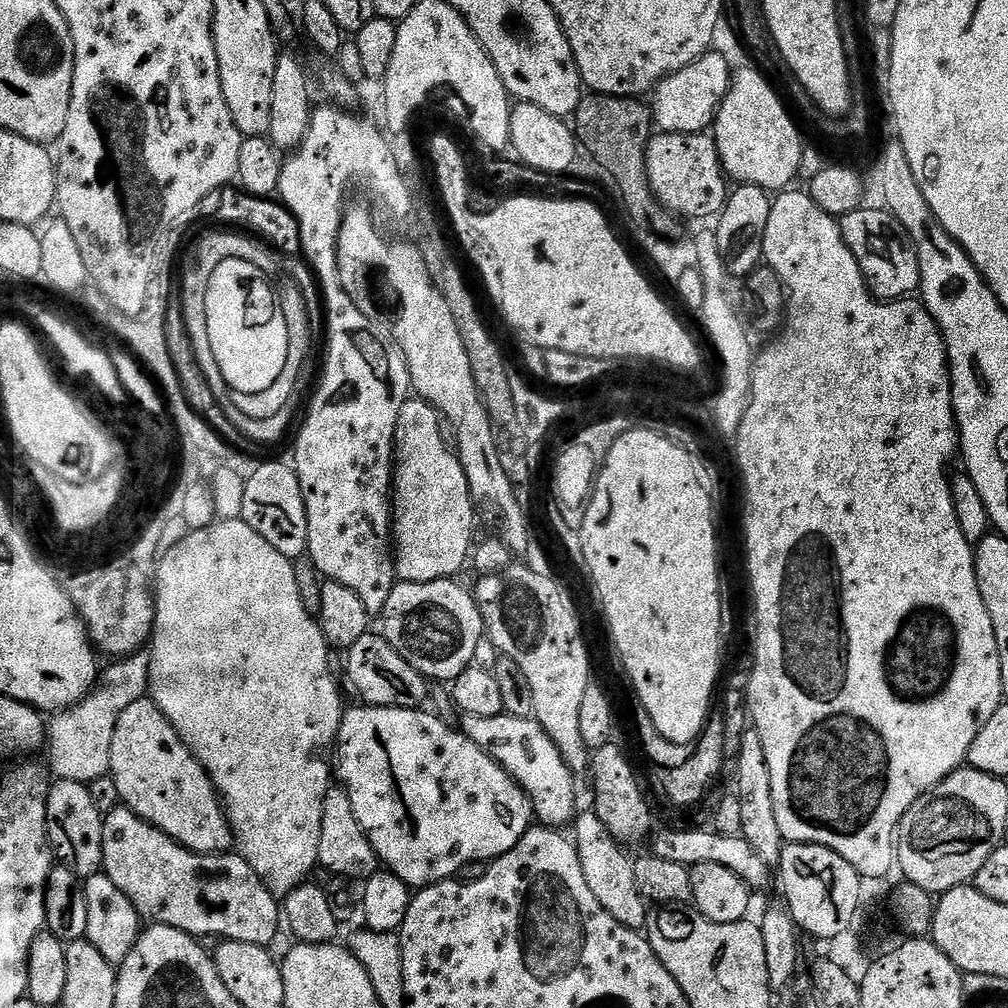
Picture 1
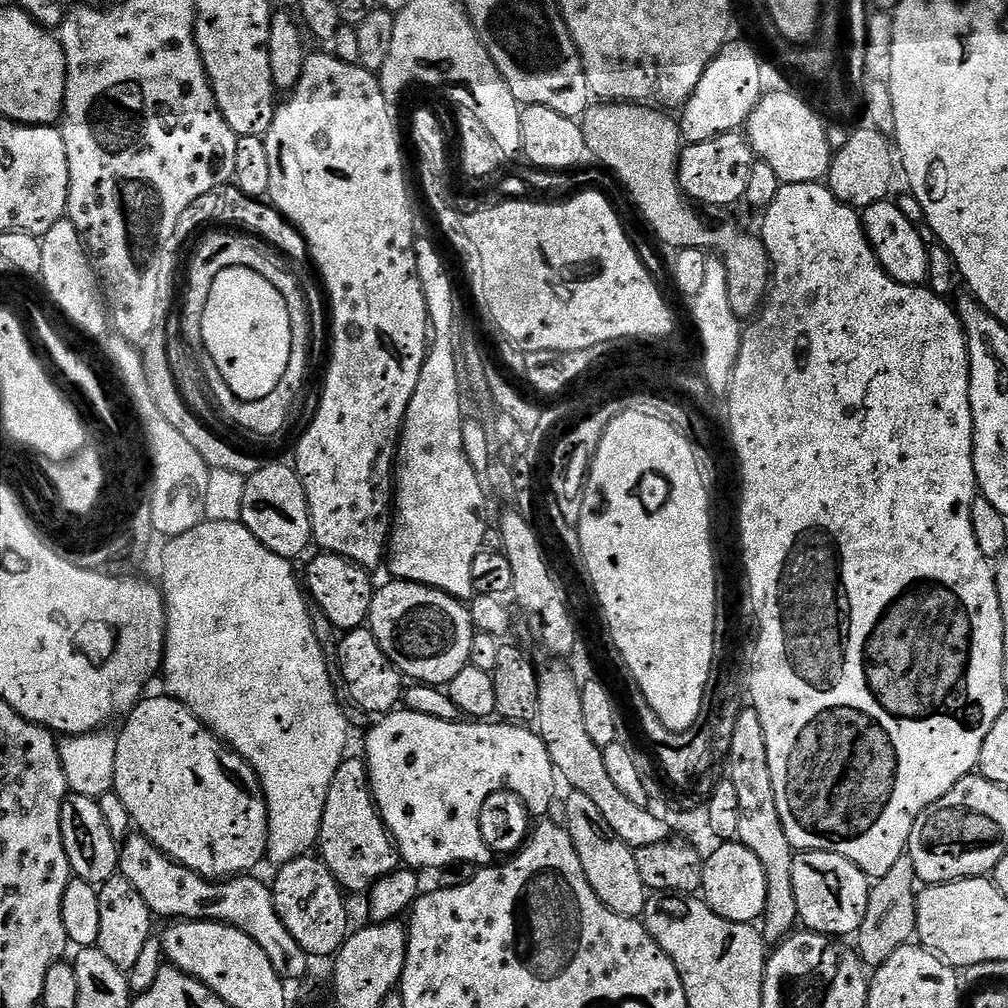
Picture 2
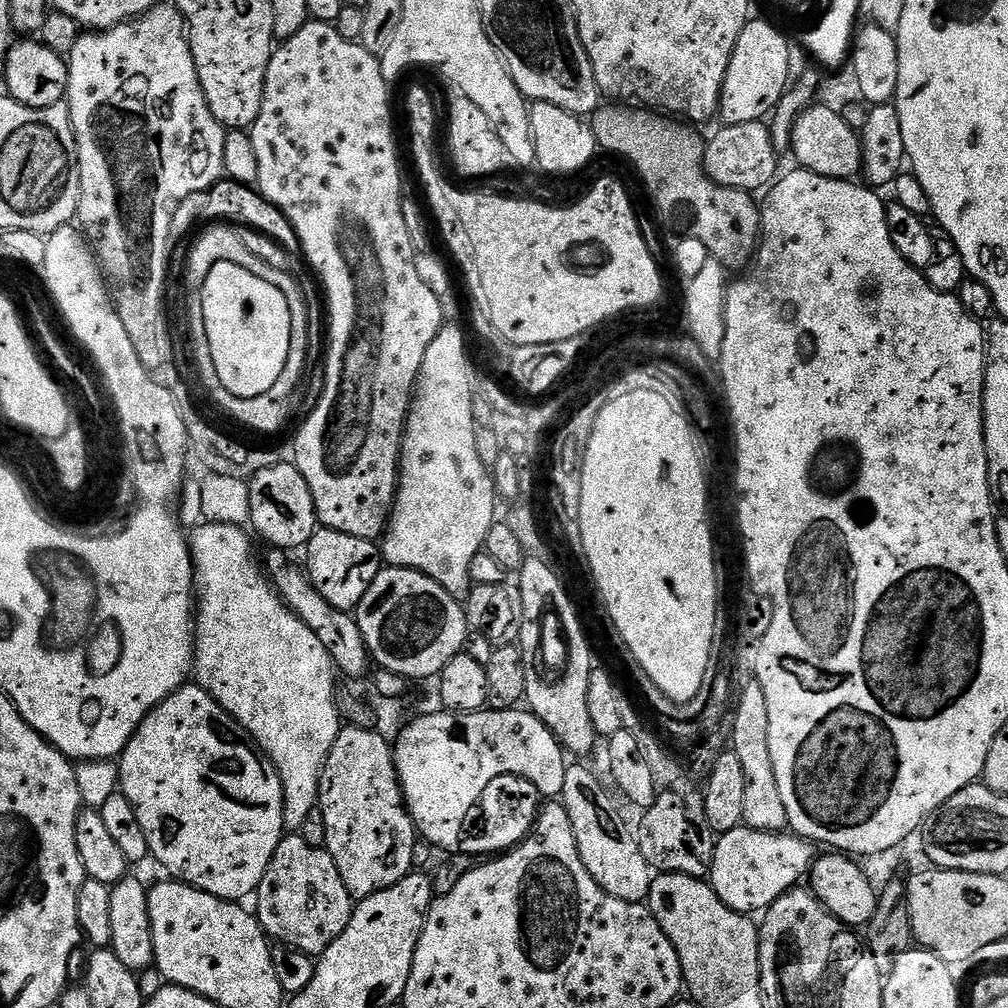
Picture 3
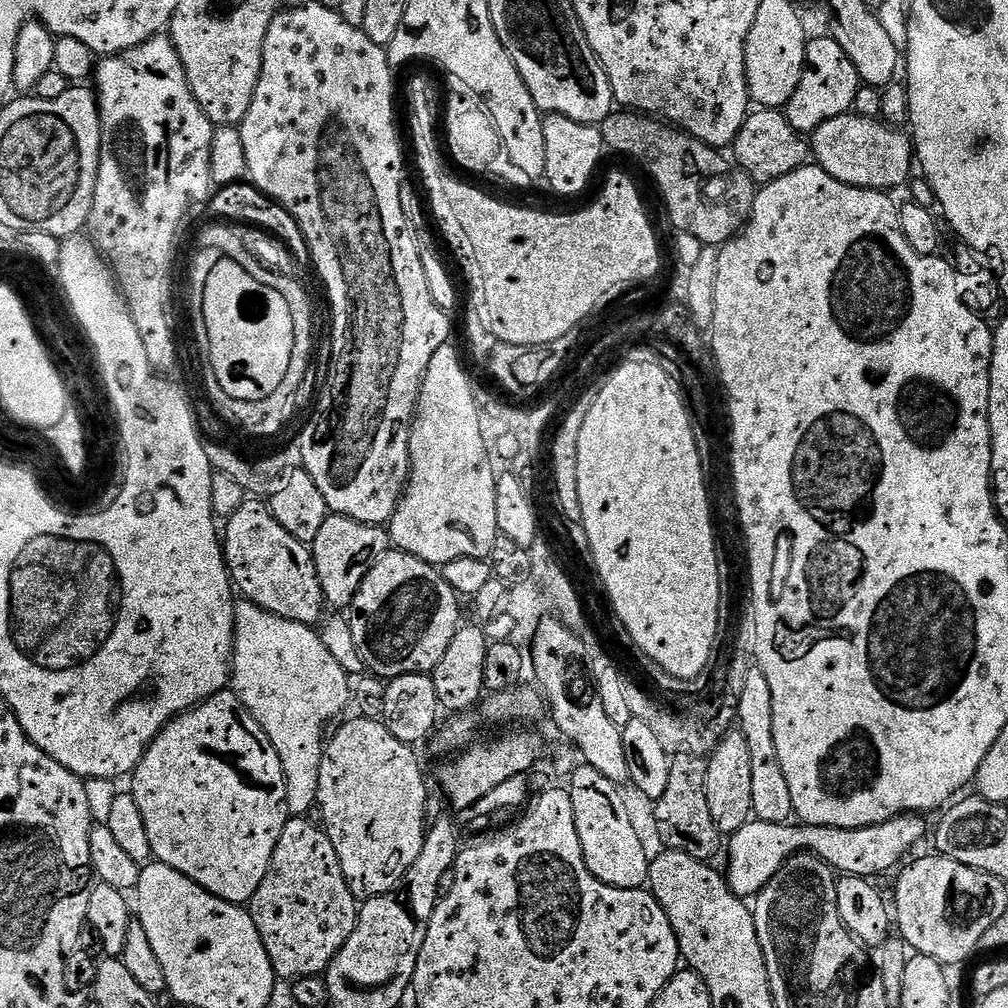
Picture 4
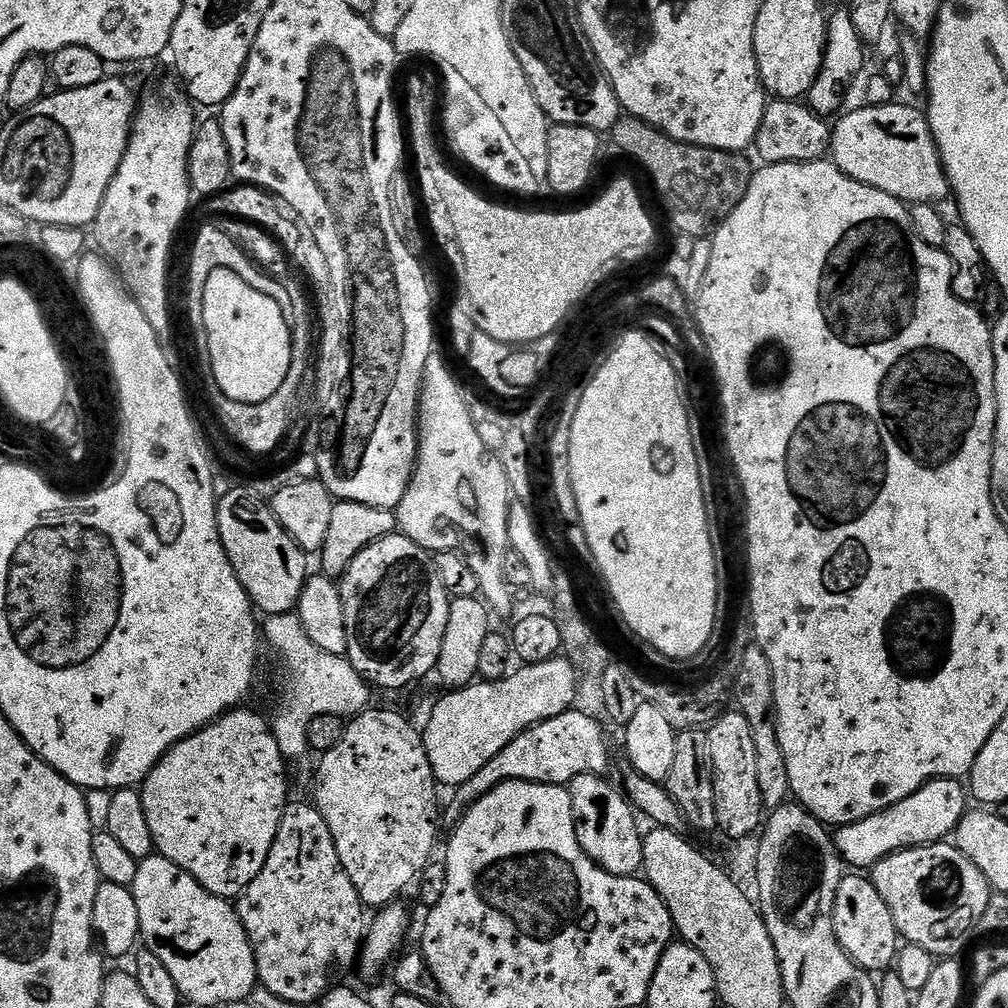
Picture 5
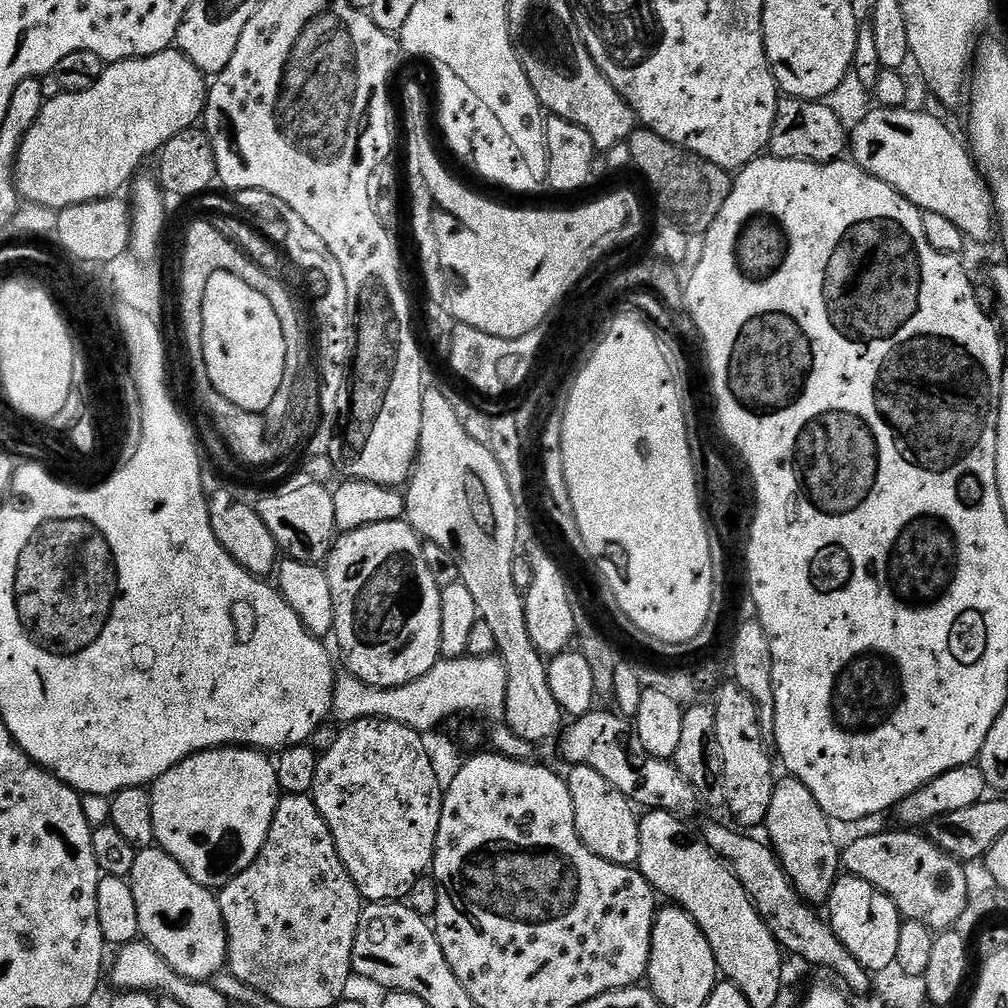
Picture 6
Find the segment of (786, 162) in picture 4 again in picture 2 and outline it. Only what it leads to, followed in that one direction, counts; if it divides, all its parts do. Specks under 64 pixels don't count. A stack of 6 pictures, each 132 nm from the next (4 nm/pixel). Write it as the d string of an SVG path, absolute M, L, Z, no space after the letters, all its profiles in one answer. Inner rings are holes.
M737 130L718 134L706 142L681 147L676 174L684 195L689 200L700 206L713 204L716 208L724 208L727 204L740 204L745 199L753 163L752 145L749 144L747 135Z

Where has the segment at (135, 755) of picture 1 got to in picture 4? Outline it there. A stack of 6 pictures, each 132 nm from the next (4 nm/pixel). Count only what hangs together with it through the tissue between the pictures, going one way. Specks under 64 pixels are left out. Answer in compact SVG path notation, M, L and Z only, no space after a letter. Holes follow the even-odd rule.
M231 690L215 692L209 700L195 704L193 708L180 712L173 720L168 721L154 738L154 742L150 742L146 754L138 762L135 772L130 777L130 783L132 783L130 793L138 804L146 824L152 855L159 863L186 874L186 878L190 878L195 884L226 902L244 906L252 901L258 886L262 886L262 878L266 878L266 870L274 858L274 846L278 846L278 838L282 838L282 830L290 819L290 813L286 802L286 774L282 770L282 758L278 758L278 750L274 750L270 738L266 738L266 730L258 726L254 714L246 710L246 706L236 697L235 692Z

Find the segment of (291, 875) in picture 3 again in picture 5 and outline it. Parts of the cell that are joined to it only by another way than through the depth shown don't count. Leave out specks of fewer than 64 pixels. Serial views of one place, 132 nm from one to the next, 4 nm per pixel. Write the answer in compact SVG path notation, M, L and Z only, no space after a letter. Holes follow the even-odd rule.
M292 802L285 807L266 866L262 866L258 878L254 878L254 882L250 882L250 886L238 897L235 910L254 950L259 987L270 990L270 994L293 1006L315 1005L343 981L340 979L351 968L357 967L366 935L366 905L361 902L358 890L354 890L350 874L346 874L342 858L338 858L330 826L326 826L326 818L322 818L315 803Z

